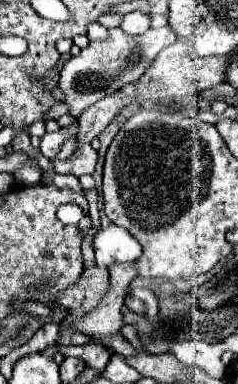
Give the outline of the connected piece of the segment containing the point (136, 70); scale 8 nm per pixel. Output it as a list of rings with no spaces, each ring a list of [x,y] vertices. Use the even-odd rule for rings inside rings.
[[[170,26],[164,28],[150,28],[148,32],[140,36],[128,36],[122,28],[110,28],[110,36],[104,42],[90,42],[88,48],[84,48],[78,56],[72,56],[68,62],[64,62],[60,72],[58,88],[66,96],[68,114],[78,118],[86,108],[96,104],[98,100],[114,94],[122,86],[136,82],[148,66],[154,62],[154,58],[170,44],[176,42],[176,34]]]

